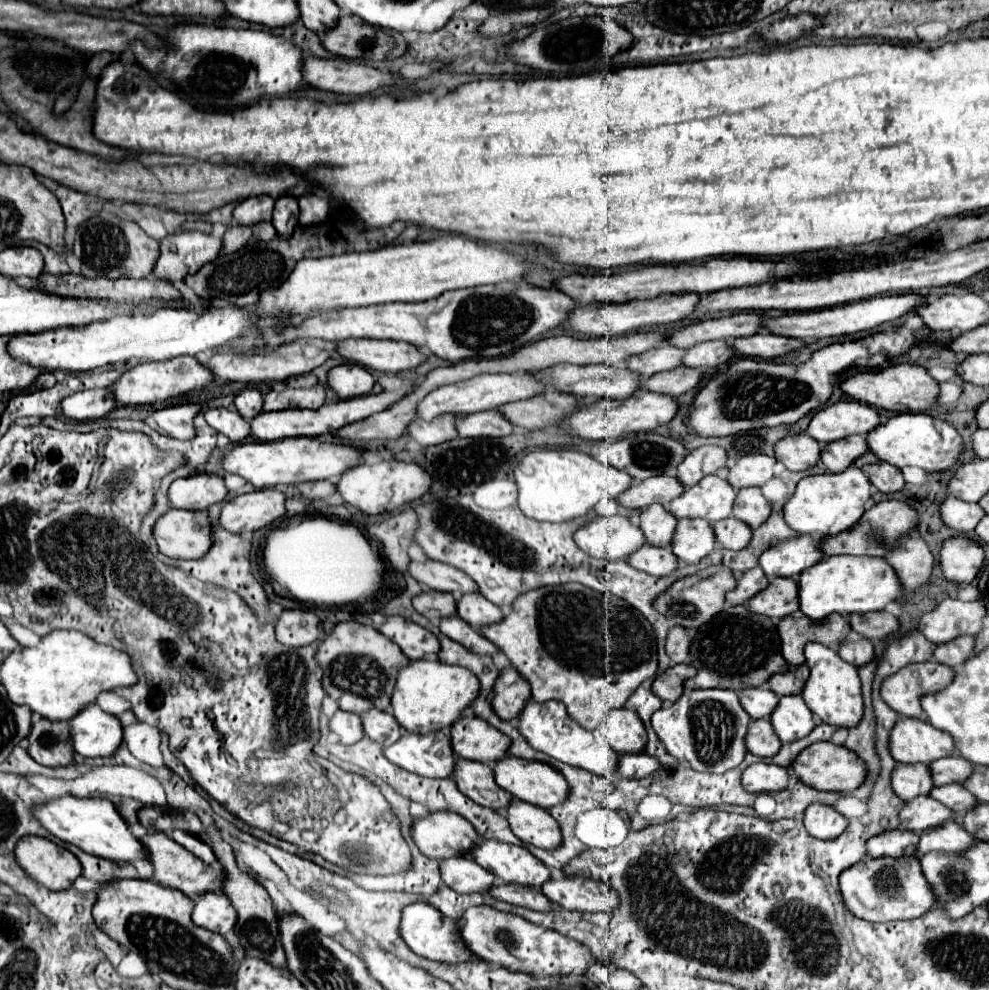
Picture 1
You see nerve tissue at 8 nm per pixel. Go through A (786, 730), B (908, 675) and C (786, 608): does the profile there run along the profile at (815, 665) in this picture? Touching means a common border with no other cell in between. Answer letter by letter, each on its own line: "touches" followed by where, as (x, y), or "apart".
A: touches (808, 707)
B: apart
C: apart

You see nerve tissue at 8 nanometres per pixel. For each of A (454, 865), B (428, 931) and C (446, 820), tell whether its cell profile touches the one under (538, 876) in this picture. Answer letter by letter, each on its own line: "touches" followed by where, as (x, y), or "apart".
A: touches (483, 867)
B: apart
C: touches (474, 847)

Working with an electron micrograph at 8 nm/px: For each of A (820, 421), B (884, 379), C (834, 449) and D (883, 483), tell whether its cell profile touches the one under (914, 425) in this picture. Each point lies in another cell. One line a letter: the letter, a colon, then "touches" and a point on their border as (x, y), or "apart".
A: touches (874, 429)
B: touches (913, 412)
C: touches (867, 443)
D: touches (884, 461)

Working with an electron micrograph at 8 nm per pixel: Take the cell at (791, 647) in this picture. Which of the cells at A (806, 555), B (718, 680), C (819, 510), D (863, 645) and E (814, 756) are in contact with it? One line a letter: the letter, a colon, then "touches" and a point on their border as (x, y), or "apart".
A: apart
B: touches (781, 647)
C: apart
D: touches (842, 642)
E: apart

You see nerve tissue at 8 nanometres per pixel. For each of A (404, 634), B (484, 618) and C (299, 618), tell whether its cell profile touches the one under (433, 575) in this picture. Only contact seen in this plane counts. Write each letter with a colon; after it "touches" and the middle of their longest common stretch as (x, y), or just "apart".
A: apart
B: touches (468, 592)
C: apart

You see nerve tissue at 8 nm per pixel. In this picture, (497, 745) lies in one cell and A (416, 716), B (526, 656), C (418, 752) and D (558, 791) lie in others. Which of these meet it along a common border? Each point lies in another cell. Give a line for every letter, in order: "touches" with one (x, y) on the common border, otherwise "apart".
A: touches (454, 722)
B: apart
C: touches (451, 744)
D: touches (501, 760)

